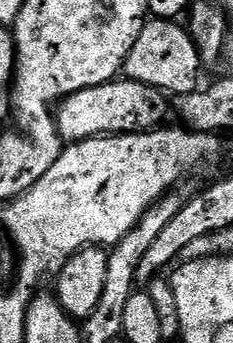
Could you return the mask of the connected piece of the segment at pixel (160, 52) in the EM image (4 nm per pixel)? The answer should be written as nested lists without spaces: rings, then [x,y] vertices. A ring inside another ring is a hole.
[[[151,18],[137,34],[137,40],[133,42],[123,62],[122,75],[128,80],[136,80],[160,93],[178,98],[188,96],[200,87],[199,68],[200,61],[184,25],[182,28],[175,20]]]

